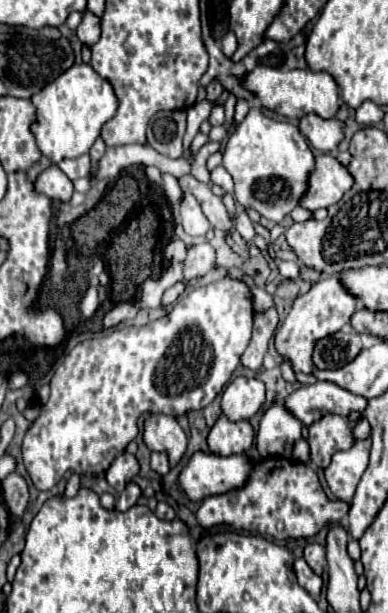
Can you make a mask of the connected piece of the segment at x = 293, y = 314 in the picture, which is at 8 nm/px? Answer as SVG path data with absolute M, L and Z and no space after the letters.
M328 277L328 279L320 279L318 283L312 285L312 289L298 297L292 305L292 311L288 313L284 325L278 329L276 333L276 349L280 355L284 355L294 371L302 371L302 373L312 373L314 365L312 365L312 349L314 349L314 341L326 335L332 335L336 331L342 329L344 323L350 321L352 313L358 307L358 297L352 295L344 283L340 281L340 277Z

